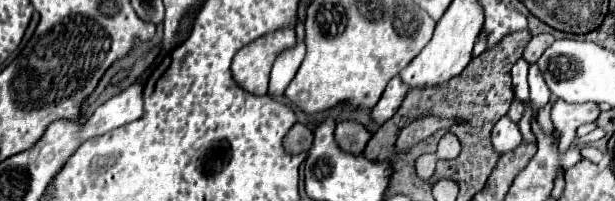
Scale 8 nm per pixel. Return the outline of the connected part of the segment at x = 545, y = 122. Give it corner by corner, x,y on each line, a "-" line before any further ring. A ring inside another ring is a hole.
551,102
545,106
545,110
541,110
541,112
537,114
537,124
539,124
539,128
541,128
545,134
551,134
551,136
555,136
555,138
559,140
559,132
555,130
555,126
553,126
553,122
551,122
551,118
549,118
549,110
551,110

